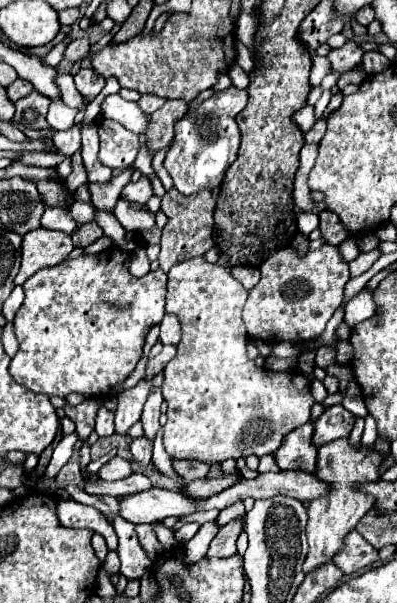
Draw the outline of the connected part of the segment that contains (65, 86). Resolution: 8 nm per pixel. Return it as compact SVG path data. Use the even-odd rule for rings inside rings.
M57 71L55 75L55 83L59 83L59 91L61 91L61 99L65 105L79 109L79 105L83 105L83 97L79 95L79 91L75 89L73 77L69 73L61 73Z

